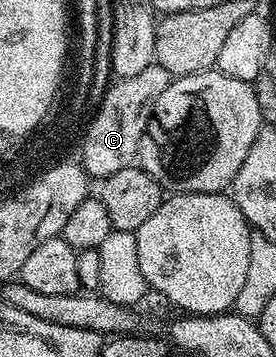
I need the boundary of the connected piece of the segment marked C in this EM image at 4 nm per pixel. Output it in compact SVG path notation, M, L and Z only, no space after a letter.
M152 63L149 67L145 67L145 71L129 77L120 77L107 88L107 94L103 97L103 102L98 105L95 113L99 114L92 119L91 126L83 133L83 137L88 141L84 153L83 170L86 171L88 178L102 179L122 169L132 168L133 162L139 155L139 144L143 134L147 132L147 120L151 117L151 112L161 91L165 91L165 87L169 87L172 80L171 73L165 71L165 67L161 67L158 63Z

